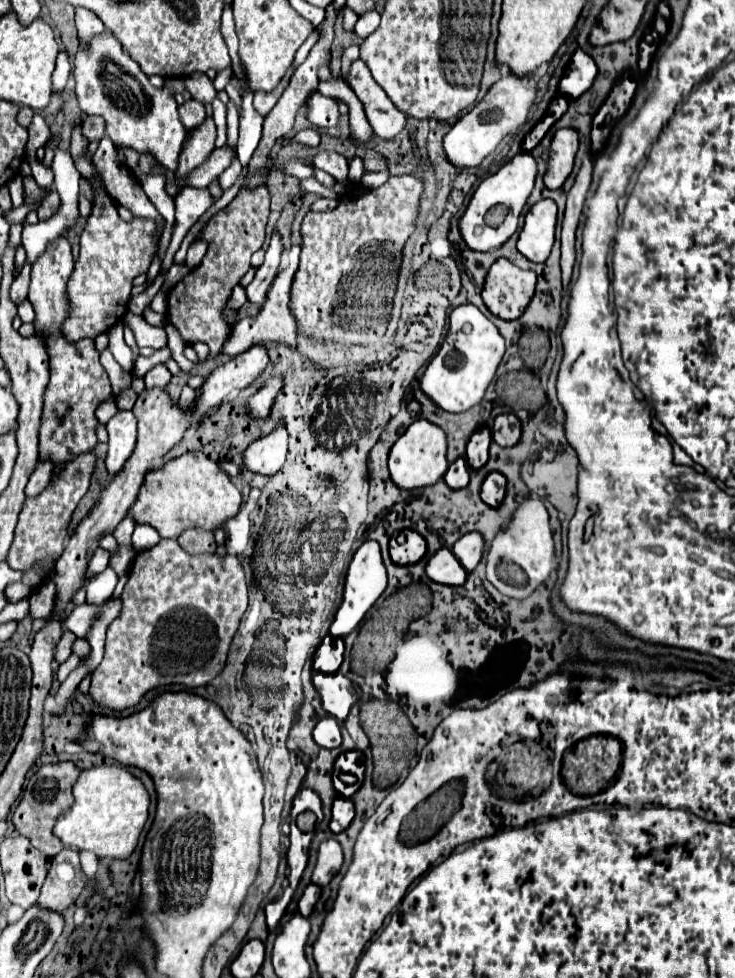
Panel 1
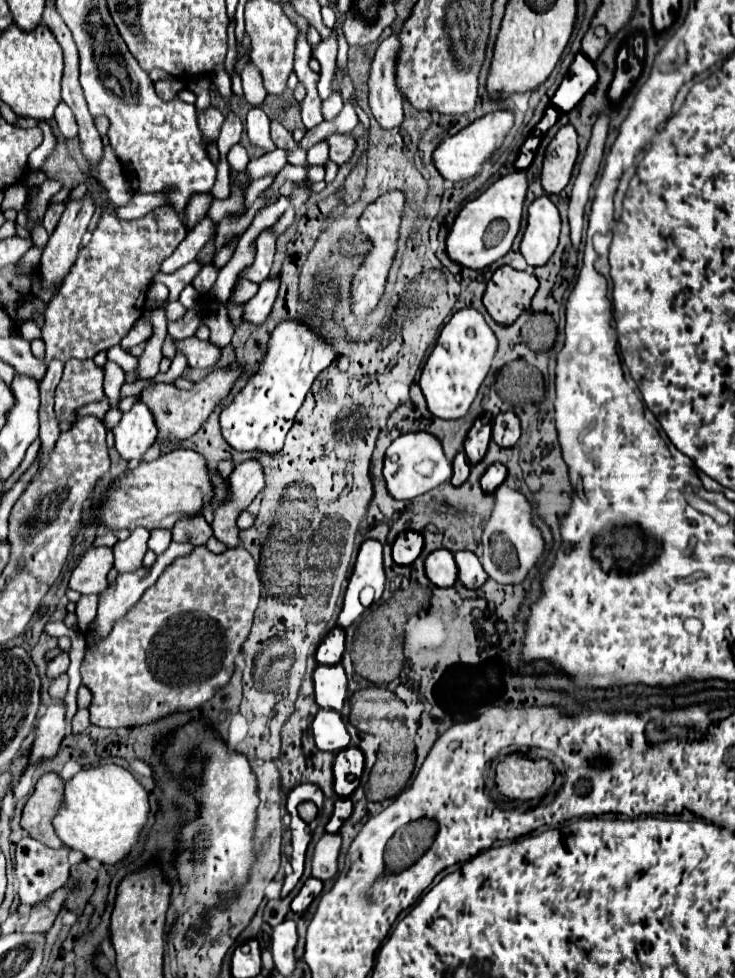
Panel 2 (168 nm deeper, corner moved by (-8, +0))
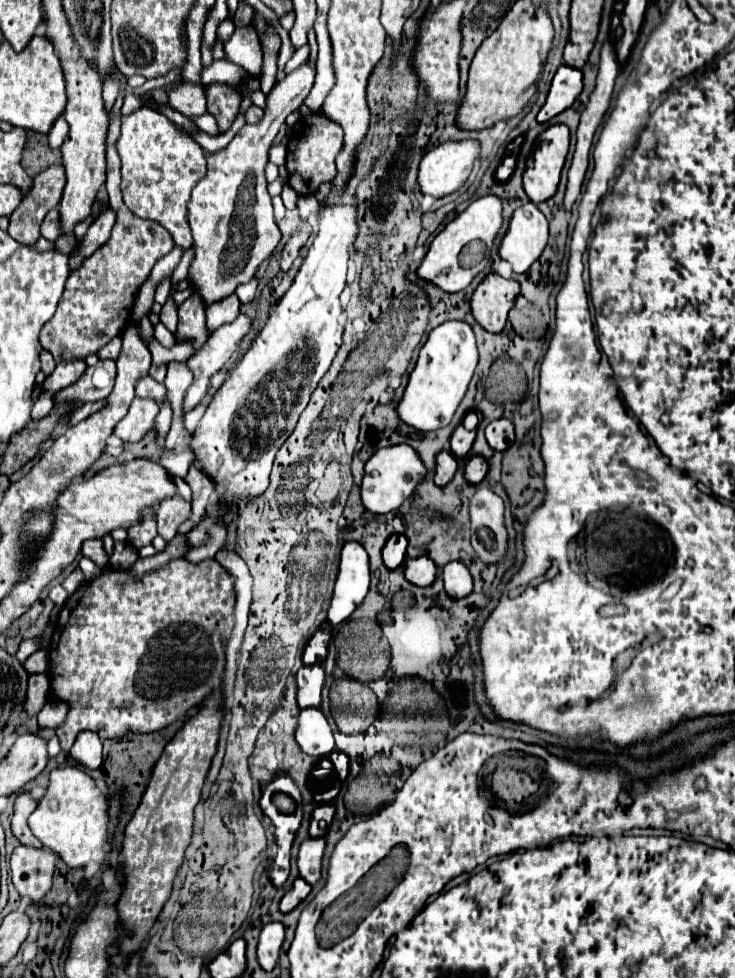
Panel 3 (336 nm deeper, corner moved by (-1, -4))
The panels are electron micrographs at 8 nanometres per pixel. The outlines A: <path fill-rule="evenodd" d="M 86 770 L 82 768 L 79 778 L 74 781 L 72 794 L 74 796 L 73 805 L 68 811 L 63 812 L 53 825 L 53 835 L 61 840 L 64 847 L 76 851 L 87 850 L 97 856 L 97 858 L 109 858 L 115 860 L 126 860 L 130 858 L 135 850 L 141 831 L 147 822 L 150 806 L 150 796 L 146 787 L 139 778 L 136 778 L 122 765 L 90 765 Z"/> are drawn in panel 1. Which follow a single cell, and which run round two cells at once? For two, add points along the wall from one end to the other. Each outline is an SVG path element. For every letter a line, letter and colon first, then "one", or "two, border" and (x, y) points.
A: one

